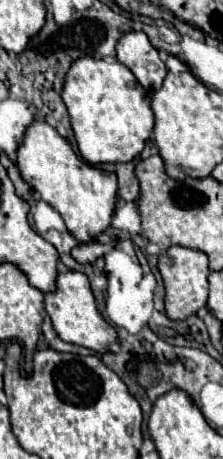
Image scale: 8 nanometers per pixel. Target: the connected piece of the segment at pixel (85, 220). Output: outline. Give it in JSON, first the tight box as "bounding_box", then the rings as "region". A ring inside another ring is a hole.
{"bounding_box":[17,121,117,243],"region":[[[33,121],[27,127],[23,143],[17,151],[17,167],[21,177],[35,191],[39,191],[41,199],[61,213],[67,231],[79,243],[95,241],[103,231],[111,227],[117,203],[117,175],[79,159],[73,147],[59,135],[55,127],[47,125],[45,121]]]}

